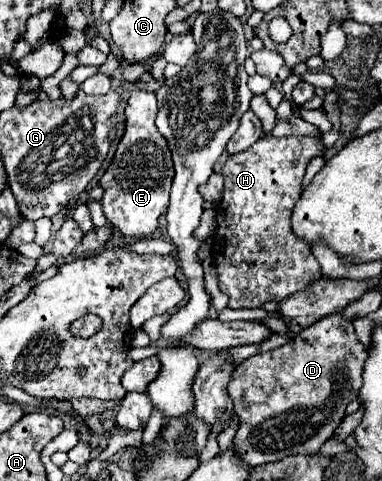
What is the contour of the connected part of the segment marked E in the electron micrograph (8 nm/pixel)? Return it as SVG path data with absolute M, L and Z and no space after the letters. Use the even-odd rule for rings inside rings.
M133 89L129 103L125 107L127 127L125 135L117 147L117 153L101 179L105 195L101 199L105 217L113 227L129 237L147 237L157 229L157 219L167 211L171 181L173 181L173 161L165 137L155 127L157 99L155 93Z

